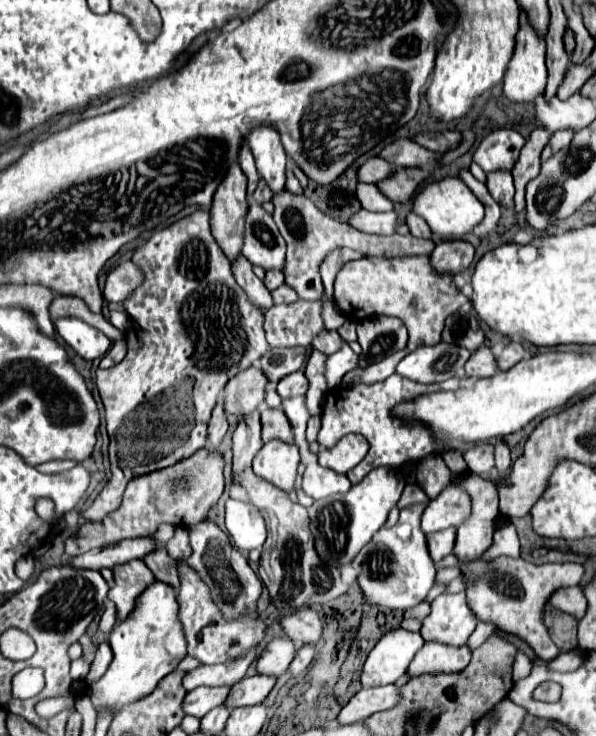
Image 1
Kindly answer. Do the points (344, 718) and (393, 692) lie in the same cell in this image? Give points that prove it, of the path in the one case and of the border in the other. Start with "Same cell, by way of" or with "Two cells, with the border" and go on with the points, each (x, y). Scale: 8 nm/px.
Same cell, by way of (383, 705)

